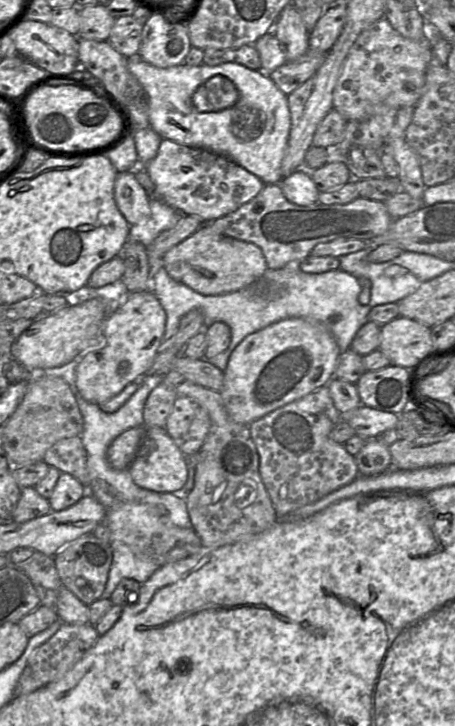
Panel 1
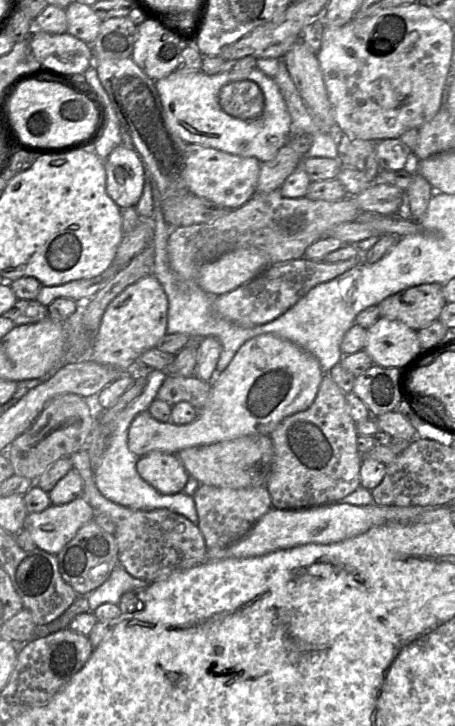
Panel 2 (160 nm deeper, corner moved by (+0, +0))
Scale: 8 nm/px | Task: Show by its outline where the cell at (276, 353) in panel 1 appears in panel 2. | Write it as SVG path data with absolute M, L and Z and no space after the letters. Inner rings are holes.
M274 334L255 336L238 349L225 370L215 375L211 381L208 401L198 410L194 421L186 425L176 425L171 421L162 423L154 419L148 410L144 411L130 424L128 448L137 457L153 451L177 454L188 447L209 445L249 435L270 435L283 419L306 410L313 403L324 374L318 360L293 342Z

